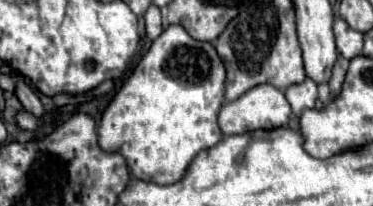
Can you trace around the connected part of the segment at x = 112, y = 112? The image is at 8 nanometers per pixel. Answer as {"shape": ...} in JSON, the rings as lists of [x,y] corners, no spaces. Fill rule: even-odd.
{"shape":[[[167,27],[137,63],[123,87],[101,113],[97,141],[105,153],[125,151],[131,177],[169,185],[181,181],[199,151],[221,141],[217,113],[223,97],[225,67],[211,43],[193,39],[183,27]]]}

